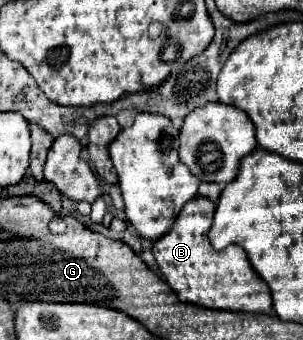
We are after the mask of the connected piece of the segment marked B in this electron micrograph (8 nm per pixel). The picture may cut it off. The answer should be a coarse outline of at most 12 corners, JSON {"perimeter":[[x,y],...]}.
{"perimeter":[[195,195],[153,241],[179,301],[271,311],[243,247],[207,239],[215,205]]}

